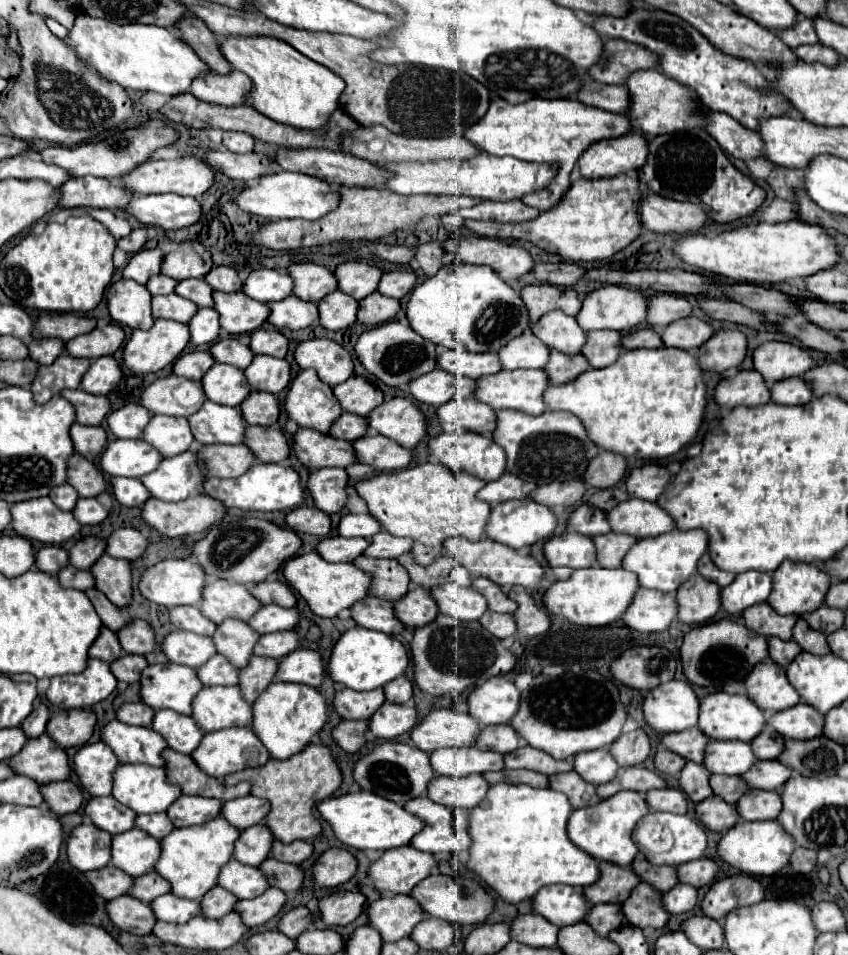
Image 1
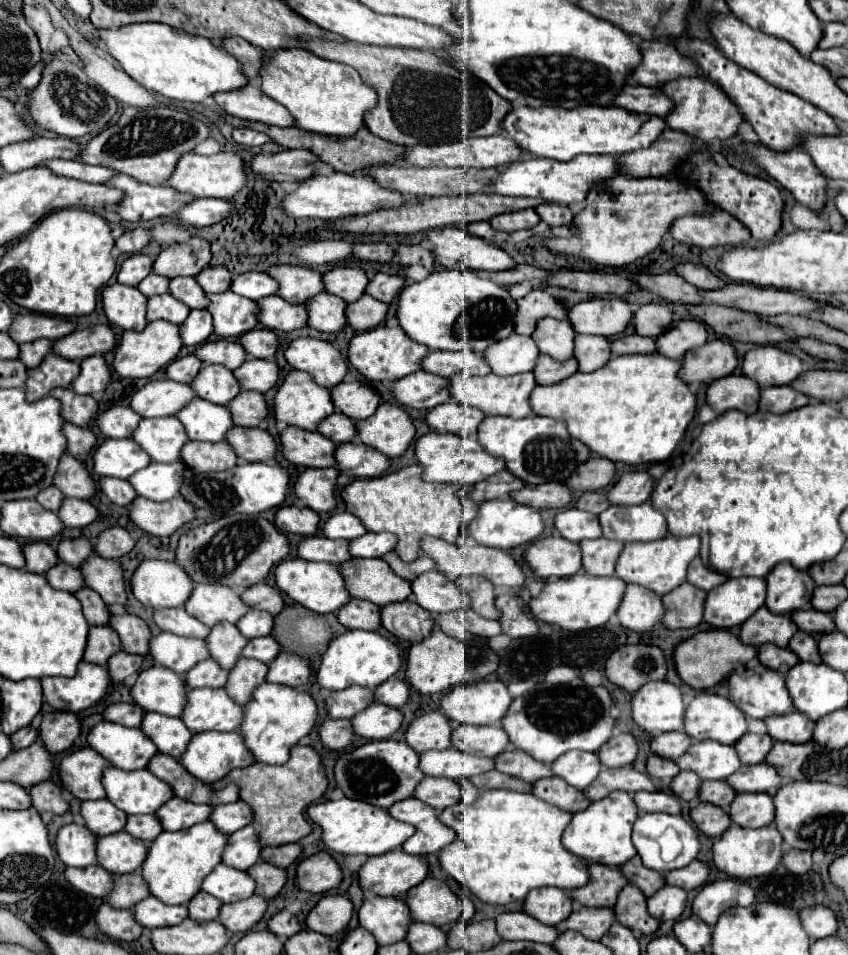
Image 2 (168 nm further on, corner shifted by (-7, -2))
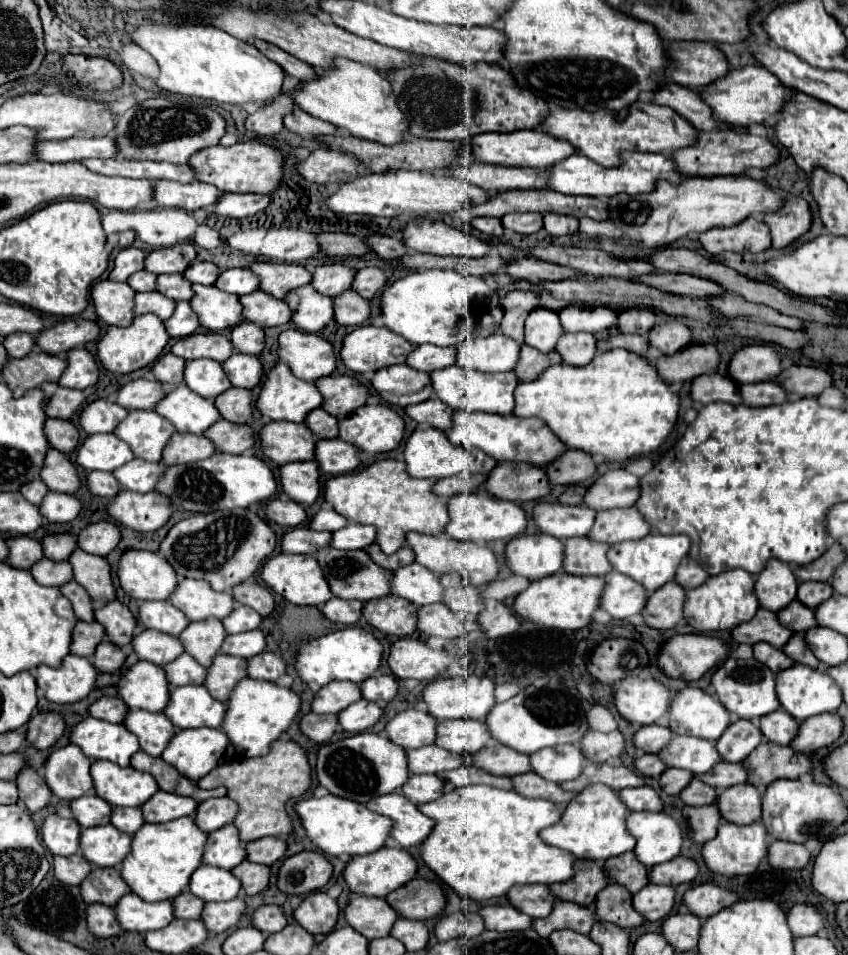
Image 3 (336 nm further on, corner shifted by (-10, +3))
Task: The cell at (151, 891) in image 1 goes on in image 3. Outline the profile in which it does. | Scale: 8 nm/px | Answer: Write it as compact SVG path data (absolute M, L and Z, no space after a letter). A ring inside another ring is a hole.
M96 868L90 872L90 876L82 882L82 898L86 904L106 904L106 906L114 906L118 904L118 900L124 896L124 894L130 894L130 886L124 882L124 878L120 876L120 870L118 868Z

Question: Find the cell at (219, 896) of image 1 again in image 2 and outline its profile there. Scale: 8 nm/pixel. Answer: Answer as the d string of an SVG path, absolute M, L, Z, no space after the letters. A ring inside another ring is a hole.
M199 891L187 905L187 911L189 911L189 917L195 919L195 921L211 921L211 919L217 919L219 917L219 909L221 909L221 903L219 899Z

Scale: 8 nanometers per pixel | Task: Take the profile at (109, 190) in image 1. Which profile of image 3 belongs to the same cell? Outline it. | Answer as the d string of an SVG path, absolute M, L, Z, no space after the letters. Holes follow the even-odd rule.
M154 180L152 182L152 200L160 208L182 208L198 210L214 204L214 198L220 194L218 188L204 182L172 182L172 180Z

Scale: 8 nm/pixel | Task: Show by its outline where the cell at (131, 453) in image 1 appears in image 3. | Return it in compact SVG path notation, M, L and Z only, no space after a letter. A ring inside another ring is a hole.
M92 434L78 448L78 466L86 470L116 470L134 460L134 452L116 434Z

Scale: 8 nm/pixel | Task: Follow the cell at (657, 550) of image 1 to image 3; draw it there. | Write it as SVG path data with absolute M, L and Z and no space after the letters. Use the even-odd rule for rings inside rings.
M652 532L652 534L648 534L648 538L634 540L634 542L618 542L614 546L610 546L608 558L610 558L612 568L634 578L636 582L646 586L646 590L654 592L654 590L662 588L666 582L676 578L676 568L680 566L682 558L690 552L690 546L692 546L692 540L684 534L664 536L664 534Z

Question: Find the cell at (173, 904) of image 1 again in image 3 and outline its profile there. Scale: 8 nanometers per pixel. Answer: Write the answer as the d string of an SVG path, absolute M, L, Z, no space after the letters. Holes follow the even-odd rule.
M126 894L116 906L116 918L126 932L148 932L168 926L174 920L174 906L168 900L146 902L136 894Z

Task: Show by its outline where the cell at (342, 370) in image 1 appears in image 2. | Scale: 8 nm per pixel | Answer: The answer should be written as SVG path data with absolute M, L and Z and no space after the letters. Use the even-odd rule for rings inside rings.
M299 337L285 349L285 359L293 369L311 373L321 387L335 387L347 373L347 361L331 343L311 337Z

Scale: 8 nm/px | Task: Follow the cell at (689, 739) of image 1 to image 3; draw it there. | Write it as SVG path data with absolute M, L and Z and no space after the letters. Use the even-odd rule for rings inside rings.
M650 724L650 726L640 728L634 734L634 746L640 752L654 752L654 754L658 754L662 748L668 746L672 736L674 736L674 732L670 728L664 728L664 726L658 726L658 724Z

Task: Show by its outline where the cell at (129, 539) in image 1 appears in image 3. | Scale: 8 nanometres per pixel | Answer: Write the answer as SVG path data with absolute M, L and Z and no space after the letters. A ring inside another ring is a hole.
M96 522L78 534L78 546L90 554L108 556L120 542L120 528L112 522Z

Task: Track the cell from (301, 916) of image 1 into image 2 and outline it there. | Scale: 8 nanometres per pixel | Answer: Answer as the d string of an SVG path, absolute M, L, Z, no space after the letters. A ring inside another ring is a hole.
M279 911L279 913L275 913L275 915L267 921L267 929L281 939L281 937L291 937L291 935L295 935L297 931L301 931L301 925L299 925L299 921L297 921L297 917L295 917L293 913L289 913L289 911Z

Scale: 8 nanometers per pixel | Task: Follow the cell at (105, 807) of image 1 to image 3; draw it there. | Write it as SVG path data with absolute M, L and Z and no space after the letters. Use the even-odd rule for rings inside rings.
M86 794L78 800L74 800L70 808L82 828L110 824L110 818L112 818L112 806L96 794Z

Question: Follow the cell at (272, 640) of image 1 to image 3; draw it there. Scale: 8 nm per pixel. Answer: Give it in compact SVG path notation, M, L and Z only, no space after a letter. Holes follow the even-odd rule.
M262 630L232 634L222 644L222 652L232 654L232 656L242 656L242 658L252 658L252 656L264 652L264 648L266 648L266 638L264 638Z

